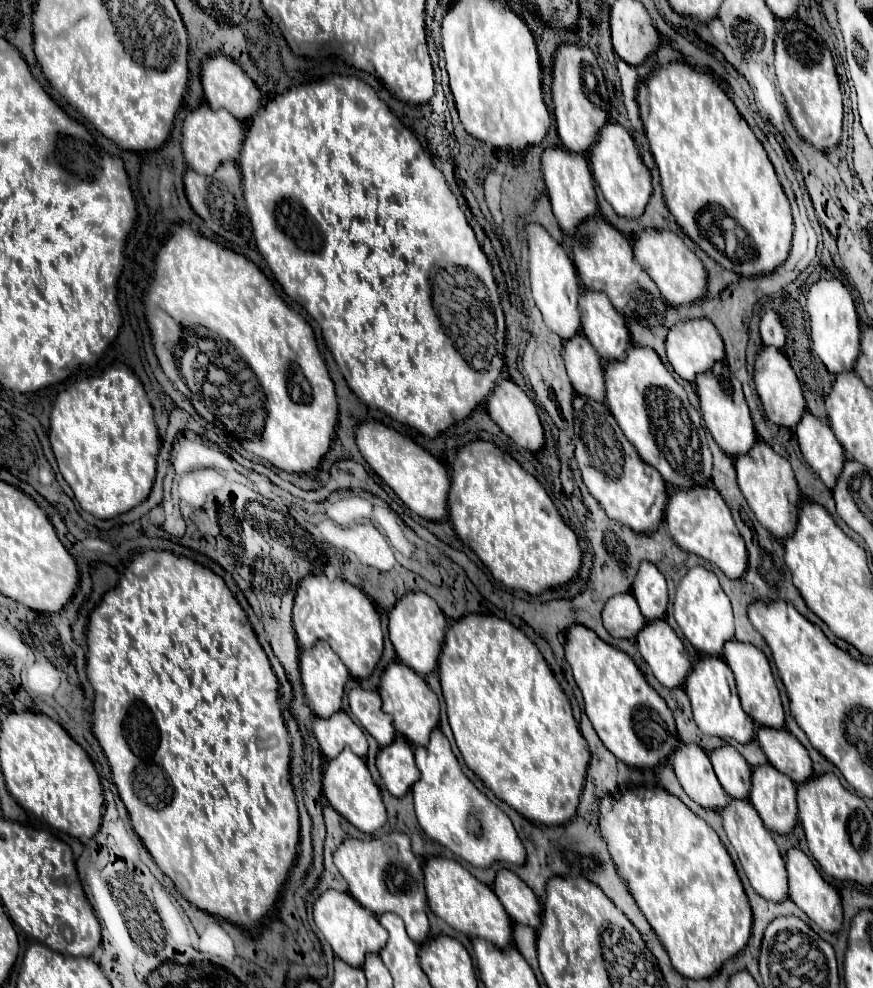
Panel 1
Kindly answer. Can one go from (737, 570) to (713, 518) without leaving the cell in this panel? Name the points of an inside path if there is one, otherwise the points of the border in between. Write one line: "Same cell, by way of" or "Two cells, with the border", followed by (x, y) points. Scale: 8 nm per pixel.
Same cell, by way of (728, 558)

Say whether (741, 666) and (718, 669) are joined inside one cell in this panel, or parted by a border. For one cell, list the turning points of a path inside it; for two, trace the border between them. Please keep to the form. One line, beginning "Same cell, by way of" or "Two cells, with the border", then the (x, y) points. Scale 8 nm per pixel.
Two cells, with the border (723, 657), (733, 672), (742, 708), (755, 721)

